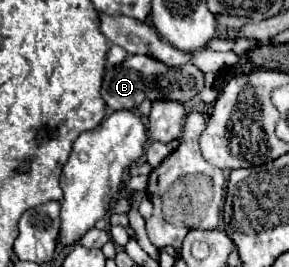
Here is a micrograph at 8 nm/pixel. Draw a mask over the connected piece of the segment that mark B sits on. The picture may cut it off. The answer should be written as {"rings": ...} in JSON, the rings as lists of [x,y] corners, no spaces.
{"rings":[[[128,56],[122,64],[114,68],[106,68],[106,74],[102,80],[102,98],[112,110],[122,110],[122,108],[132,110],[140,106],[140,102],[146,98],[176,100],[186,104],[202,88],[204,88],[204,72],[192,64],[184,64],[180,68],[168,68],[150,56],[132,56],[132,64],[130,64],[130,56]]]}

